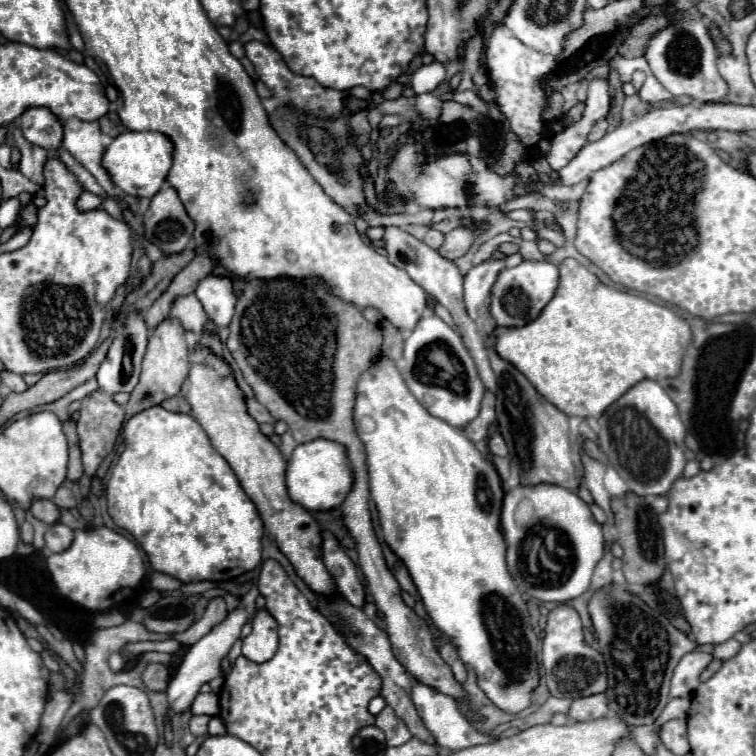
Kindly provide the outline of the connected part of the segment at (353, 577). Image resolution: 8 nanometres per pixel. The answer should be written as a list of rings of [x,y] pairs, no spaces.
[[[323,532],[323,562],[335,580],[337,592],[353,606],[361,608],[365,602],[363,584],[357,576],[355,564],[351,562],[351,558],[345,554],[345,550],[339,546],[337,538],[331,532]]]

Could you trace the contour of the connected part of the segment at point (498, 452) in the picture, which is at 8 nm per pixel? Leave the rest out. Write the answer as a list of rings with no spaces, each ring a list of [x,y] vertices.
[[[493,434],[489,438],[489,450],[495,456],[507,456],[507,446],[505,446],[505,440],[501,438],[501,434]]]

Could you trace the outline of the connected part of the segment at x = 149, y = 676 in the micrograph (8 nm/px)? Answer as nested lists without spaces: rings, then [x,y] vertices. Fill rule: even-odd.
[[[149,664],[143,674],[143,684],[147,690],[153,690],[153,692],[163,692],[167,690],[169,686],[169,678],[171,678],[171,668],[165,666],[165,664]]]

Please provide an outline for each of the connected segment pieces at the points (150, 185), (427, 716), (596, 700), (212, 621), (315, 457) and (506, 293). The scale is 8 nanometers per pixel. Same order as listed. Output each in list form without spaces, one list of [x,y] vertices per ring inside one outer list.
[[[123,132],[119,134],[111,146],[103,154],[103,166],[109,172],[115,186],[131,196],[151,198],[157,194],[169,174],[173,158],[173,142],[163,132]]]
[[[415,682],[415,686],[411,688],[411,698],[413,698],[413,704],[419,712],[419,716],[423,718],[425,726],[431,730],[435,742],[449,750],[449,752],[457,752],[457,750],[463,750],[463,748],[469,748],[469,746],[477,746],[477,744],[485,744],[485,742],[491,742],[493,738],[491,736],[485,736],[481,732],[477,732],[469,720],[461,714],[455,698],[435,690],[433,686],[427,686],[427,684],[421,684],[421,682]]]
[[[593,694],[593,696],[585,696],[585,698],[577,698],[571,704],[569,716],[575,718],[577,722],[583,720],[597,720],[603,718],[607,714],[607,696],[605,694]]]
[[[221,596],[213,598],[205,610],[205,614],[189,628],[185,630],[185,634],[175,634],[173,638],[177,638],[179,642],[191,646],[195,644],[199,638],[203,638],[205,634],[209,634],[217,624],[221,624],[223,620],[227,618],[227,608],[225,608],[225,602]]]
[[[323,438],[307,444],[299,444],[291,460],[287,462],[285,484],[291,500],[309,512],[331,510],[341,506],[341,502],[345,500],[345,496],[353,486],[353,472],[351,472],[349,460],[345,458],[345,448],[337,442],[329,442]]]
[[[541,260],[541,262],[521,262],[515,268],[507,268],[499,274],[493,290],[491,290],[491,316],[495,318],[497,326],[503,328],[517,328],[533,322],[547,302],[553,298],[559,282],[559,270],[555,264]]]

